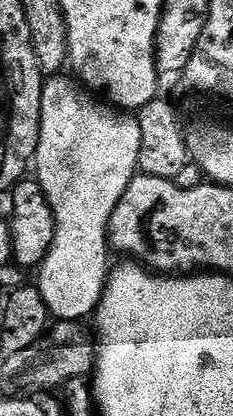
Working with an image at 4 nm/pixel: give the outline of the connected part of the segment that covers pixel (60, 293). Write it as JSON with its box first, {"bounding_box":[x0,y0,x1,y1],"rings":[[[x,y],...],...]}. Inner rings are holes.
{"bounding_box":[33,76,140,321],"rings":[[[51,76],[42,87],[42,130],[33,164],[36,169],[38,165],[36,179],[44,187],[46,198],[54,212],[56,235],[52,239],[48,255],[37,270],[36,288],[40,295],[44,295],[44,303],[51,318],[59,321],[82,321],[89,313],[91,316],[97,310],[106,289],[106,249],[108,250],[110,220],[128,183],[139,172],[140,123],[137,116],[103,103],[97,96],[87,92],[77,80],[67,77]]]}

